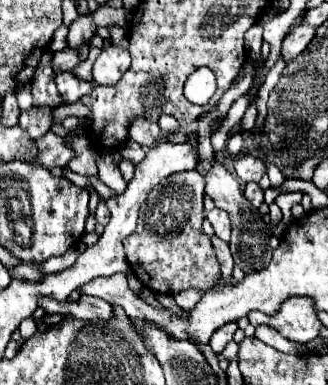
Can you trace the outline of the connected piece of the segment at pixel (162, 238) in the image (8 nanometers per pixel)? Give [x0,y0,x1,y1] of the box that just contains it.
[122,170,220,294]

